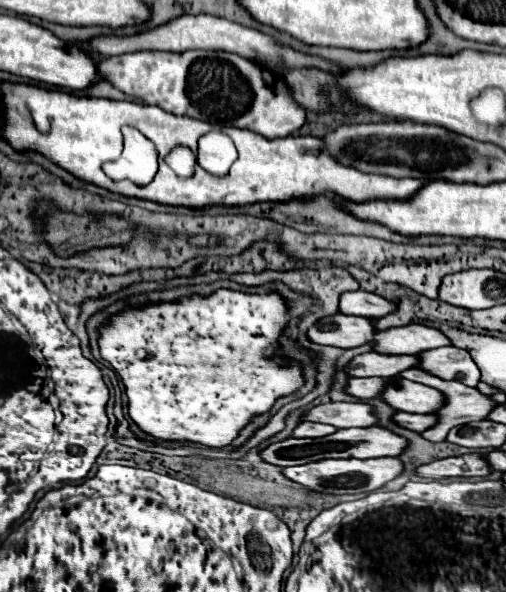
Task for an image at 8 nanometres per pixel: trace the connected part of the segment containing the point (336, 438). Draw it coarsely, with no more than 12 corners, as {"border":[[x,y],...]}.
{"border":[[380,428],[286,438],[260,450],[274,466],[324,458],[400,456],[406,440]]}

